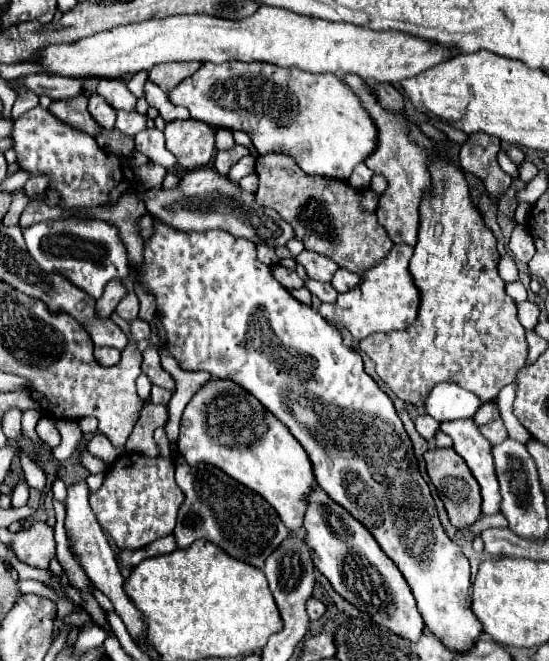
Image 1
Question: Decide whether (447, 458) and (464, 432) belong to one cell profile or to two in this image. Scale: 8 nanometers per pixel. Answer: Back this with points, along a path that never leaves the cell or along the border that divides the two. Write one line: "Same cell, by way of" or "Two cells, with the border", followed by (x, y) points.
Two cells, with the border (452, 448), (463, 457), (473, 477), (479, 483), (482, 499), (481, 518)

